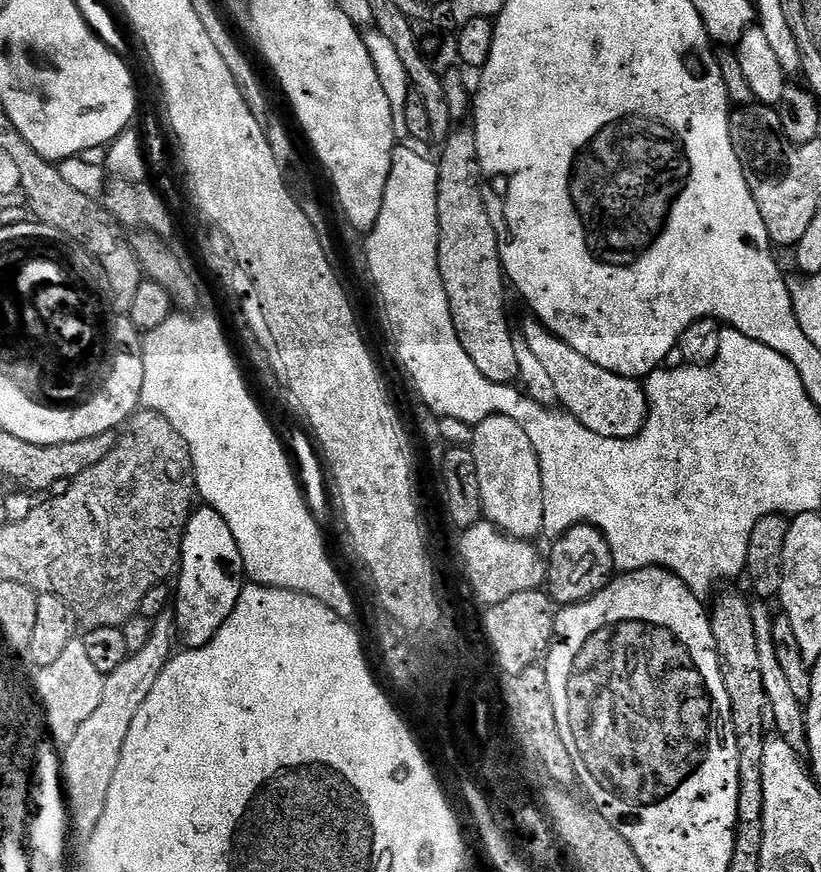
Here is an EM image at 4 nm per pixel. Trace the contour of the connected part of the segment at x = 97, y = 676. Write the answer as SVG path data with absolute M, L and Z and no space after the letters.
M77 638L70 642L70 646L66 646L58 662L39 669L35 674L34 691L43 707L51 735L57 741L71 742L82 722L86 722L86 718L98 710L98 702L102 702L105 673L100 672L94 662L90 662L83 639Z

